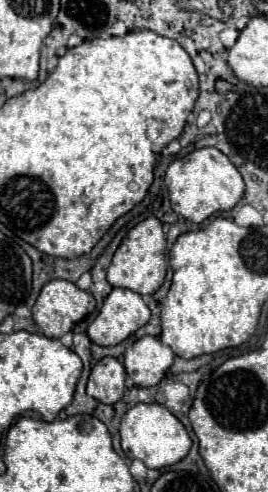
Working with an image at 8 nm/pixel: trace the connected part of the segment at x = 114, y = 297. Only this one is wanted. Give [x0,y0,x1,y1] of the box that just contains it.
[87,287,151,345]

